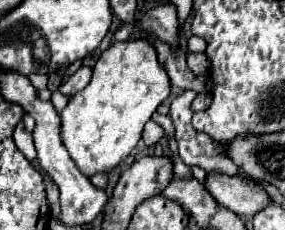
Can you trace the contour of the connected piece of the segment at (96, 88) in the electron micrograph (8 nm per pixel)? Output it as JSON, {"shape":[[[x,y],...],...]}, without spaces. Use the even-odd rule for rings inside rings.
{"shape":[[[148,38],[112,44],[96,60],[90,84],[74,94],[60,114],[60,136],[78,170],[90,178],[118,166],[138,144],[144,124],[168,94],[170,78],[164,74]]]}

